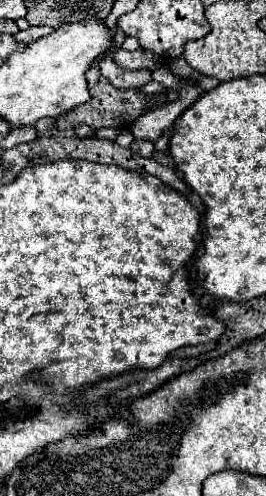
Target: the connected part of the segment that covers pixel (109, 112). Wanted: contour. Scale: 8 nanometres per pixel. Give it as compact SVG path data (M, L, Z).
M93 64L93 68L87 70L85 74L87 84L89 84L89 102L69 110L69 114L57 118L57 128L75 128L77 124L85 122L87 126L91 126L93 130L97 128L129 128L143 112L147 112L149 102L155 98L155 94L143 94L139 88L127 88L127 90L119 90L115 88L99 70L97 64Z

